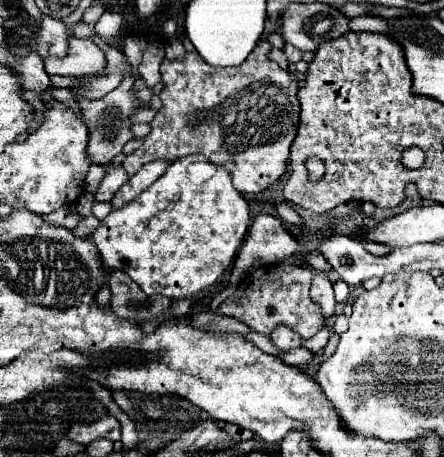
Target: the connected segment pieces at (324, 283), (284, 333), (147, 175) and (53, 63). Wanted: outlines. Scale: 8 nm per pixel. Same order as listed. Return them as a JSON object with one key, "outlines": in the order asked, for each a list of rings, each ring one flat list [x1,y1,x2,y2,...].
{"outlines":[[[322,273,314,275,310,297,320,307,324,319,328,319,328,317,332,317,336,313,336,301,334,301,332,283,330,283,330,279,326,275,322,275]],[[278,327,272,335,270,335,272,343,280,349,280,351,290,351,302,345,302,337,298,337,298,333,286,329,286,327]],[[152,161,150,165,144,165,134,177,130,177,120,191,114,195,114,199,110,201,112,209,120,209,122,205,130,203,134,197,138,197,142,191,146,191,164,171,166,171,168,163,166,161]],[[78,37,70,39,66,57,44,59,48,75,70,75,70,77,90,75,102,71,104,65,106,65,104,51,92,39,78,39]]]}

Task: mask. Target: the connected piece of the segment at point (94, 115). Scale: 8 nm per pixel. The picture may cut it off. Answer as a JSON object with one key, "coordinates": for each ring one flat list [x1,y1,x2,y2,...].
{"coordinates":[[126,77,118,89,114,89,114,93,108,93,106,97,98,99,98,101,82,101,78,99,80,103,80,109,86,117,86,125,88,125,88,131,90,131,90,141,88,141,88,155,90,155,90,161,92,163,108,163,112,161,116,155,122,153,122,147,132,139,132,133,130,133,130,123,128,123,128,115,134,113,140,105,140,101,130,93,132,89,132,83,134,83,134,77]]}

